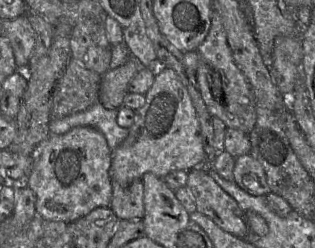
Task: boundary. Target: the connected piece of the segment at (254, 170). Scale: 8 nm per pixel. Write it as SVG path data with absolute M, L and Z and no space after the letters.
M250 154L235 158L233 181L252 196L265 196L271 192L263 166Z

